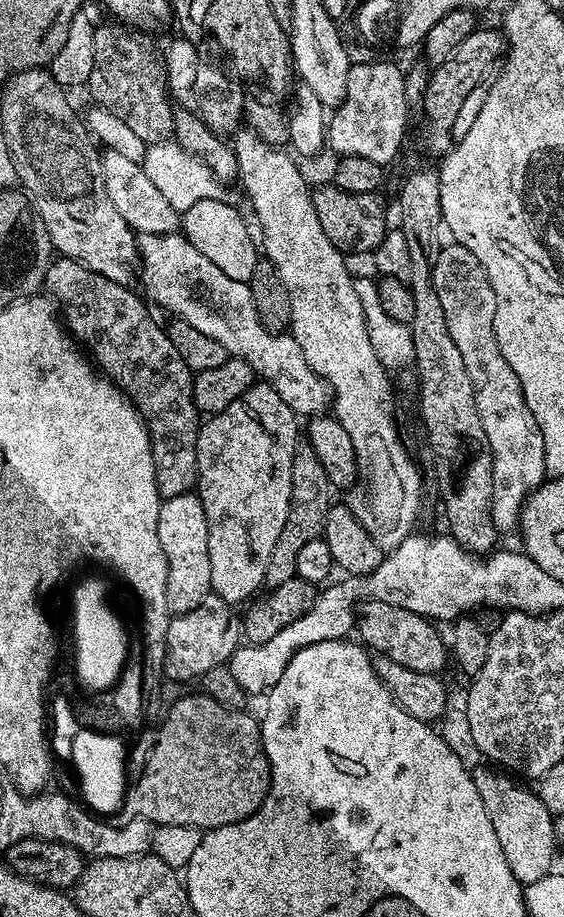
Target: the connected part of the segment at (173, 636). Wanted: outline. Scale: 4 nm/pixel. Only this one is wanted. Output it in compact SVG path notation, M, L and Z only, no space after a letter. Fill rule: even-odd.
M209 594L205 600L198 602L194 610L172 616L170 630L166 630L166 662L164 663L164 674L169 681L179 682L178 680L199 681L201 676L220 665L227 665L236 649L242 644L242 620L238 615L237 609L228 604L220 596Z

